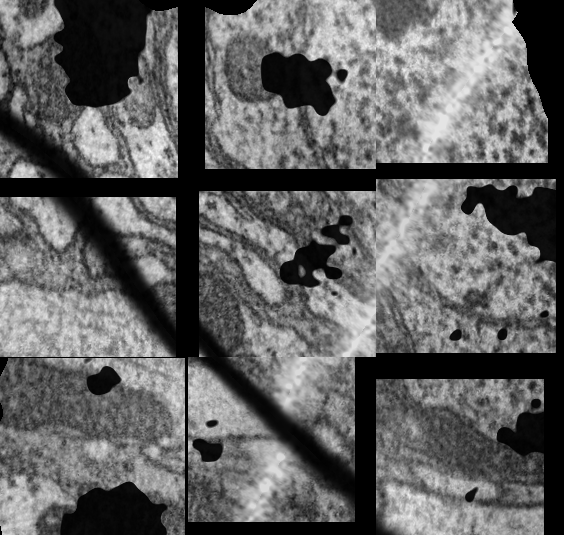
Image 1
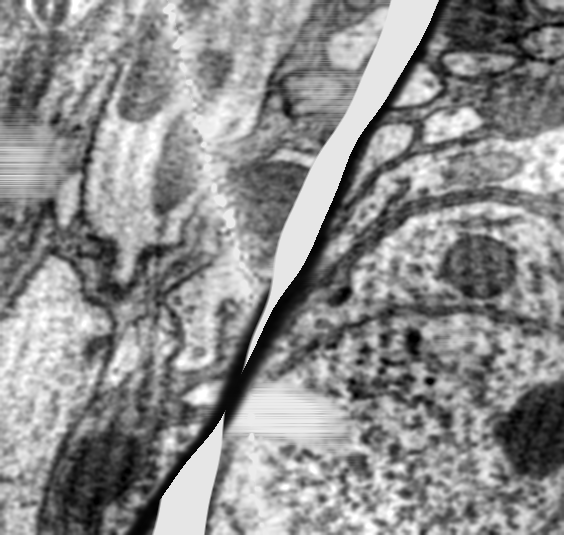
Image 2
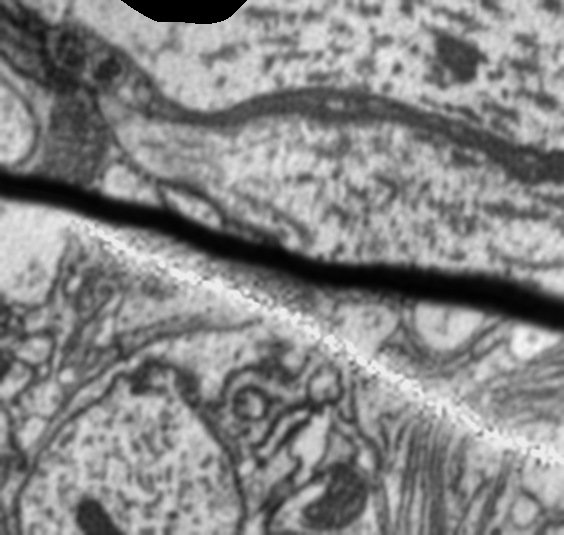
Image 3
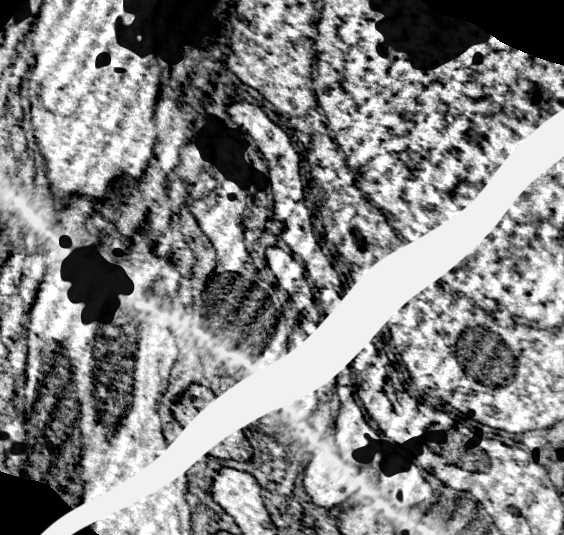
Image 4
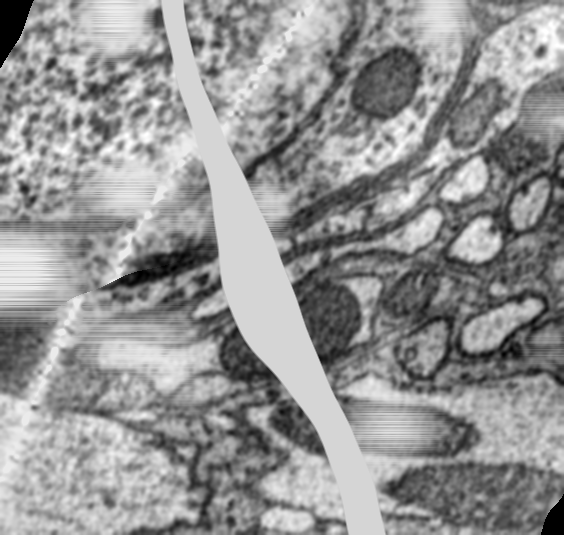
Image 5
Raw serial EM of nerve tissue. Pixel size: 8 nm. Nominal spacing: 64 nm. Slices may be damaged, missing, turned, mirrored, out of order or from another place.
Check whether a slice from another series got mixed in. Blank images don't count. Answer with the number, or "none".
3

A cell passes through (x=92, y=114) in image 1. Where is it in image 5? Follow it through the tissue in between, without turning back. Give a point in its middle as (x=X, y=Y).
(x=465, y=184)

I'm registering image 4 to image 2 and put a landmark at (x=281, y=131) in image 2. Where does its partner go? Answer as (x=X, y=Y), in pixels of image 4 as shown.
(x=203, y=366)

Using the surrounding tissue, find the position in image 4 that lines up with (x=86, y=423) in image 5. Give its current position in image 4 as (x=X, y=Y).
(x=149, y=114)

